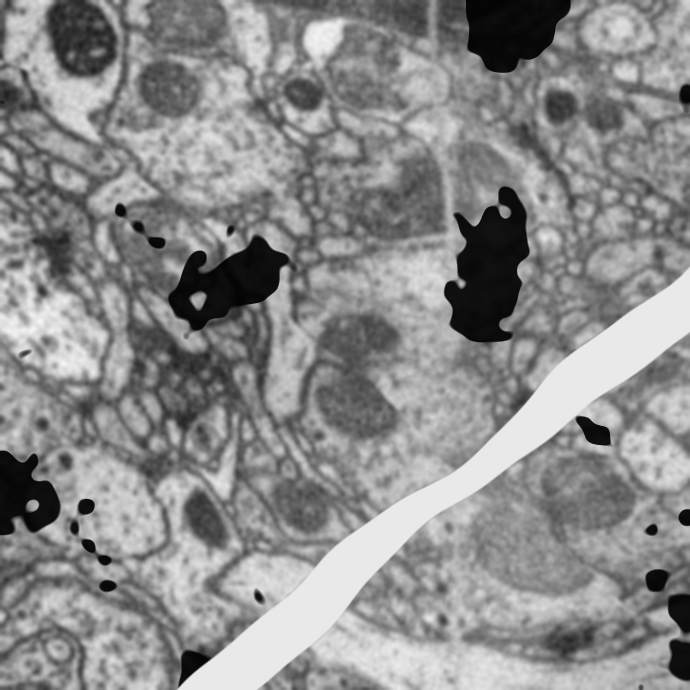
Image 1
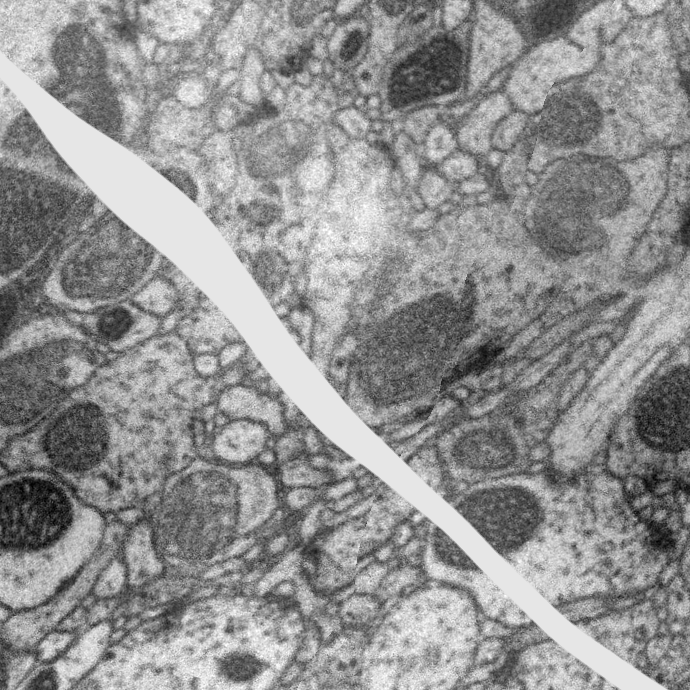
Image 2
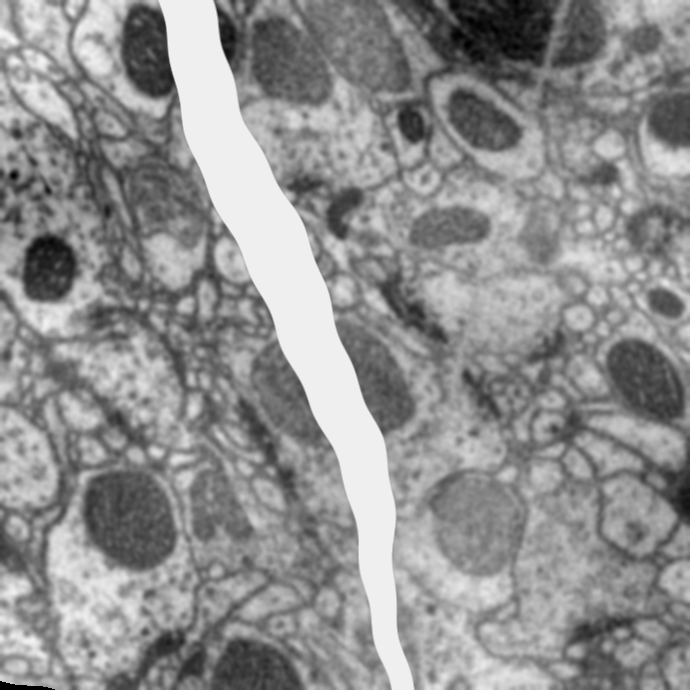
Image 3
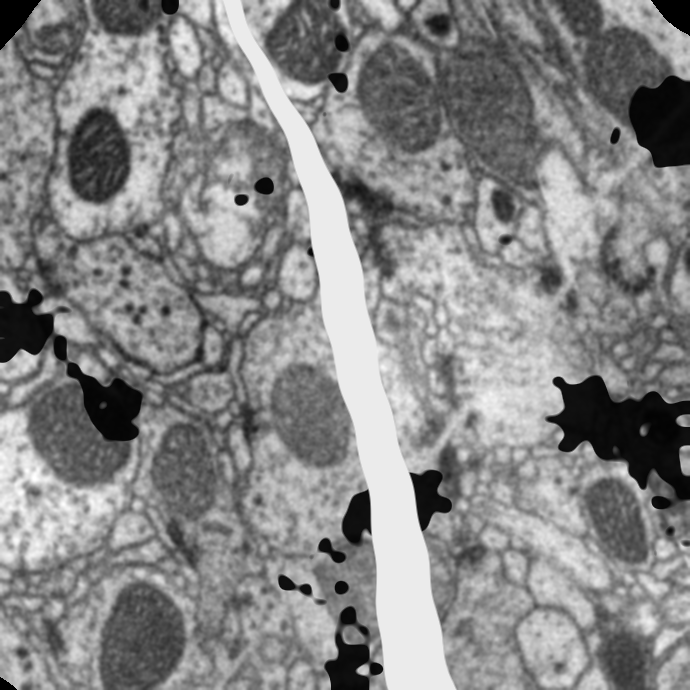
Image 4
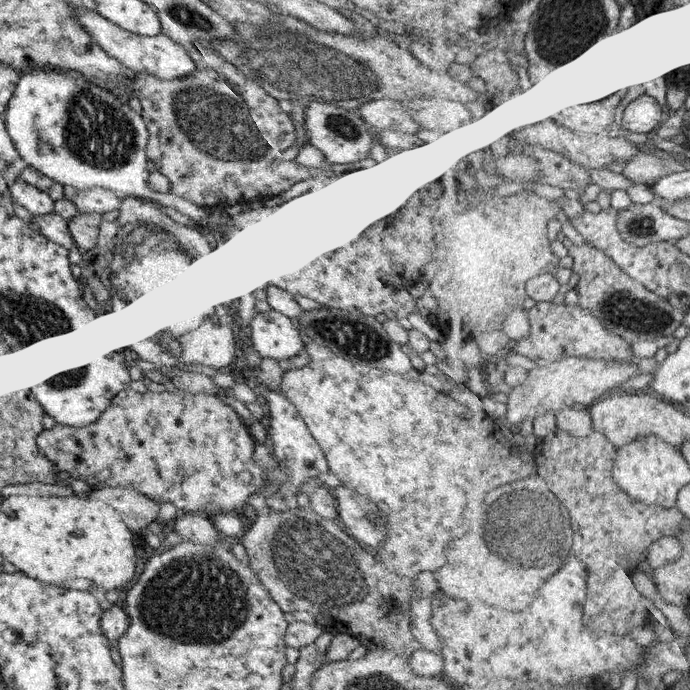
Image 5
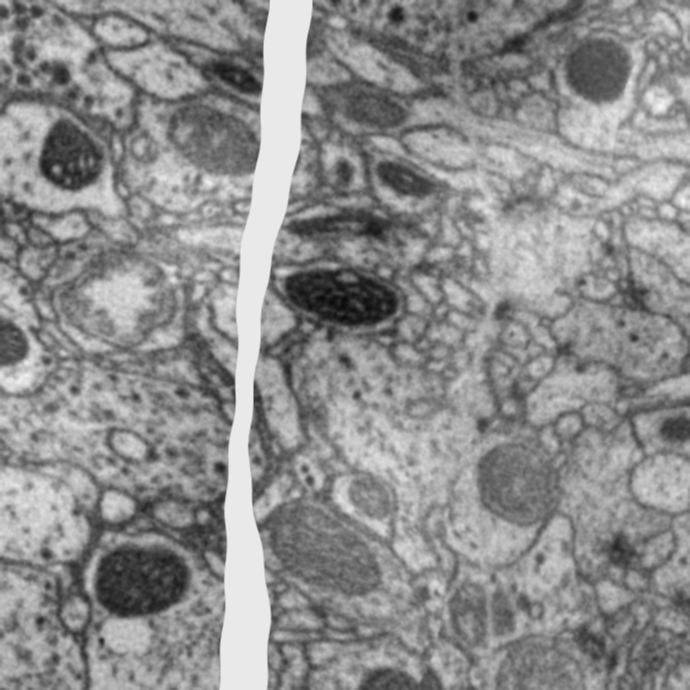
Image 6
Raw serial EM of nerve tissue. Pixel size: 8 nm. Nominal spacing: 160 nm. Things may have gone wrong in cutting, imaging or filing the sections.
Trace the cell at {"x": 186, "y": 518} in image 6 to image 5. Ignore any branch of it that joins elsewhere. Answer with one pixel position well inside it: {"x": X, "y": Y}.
{"x": 188, "y": 527}

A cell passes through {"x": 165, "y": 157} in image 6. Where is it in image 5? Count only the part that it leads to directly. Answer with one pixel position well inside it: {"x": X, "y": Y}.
{"x": 218, "y": 144}

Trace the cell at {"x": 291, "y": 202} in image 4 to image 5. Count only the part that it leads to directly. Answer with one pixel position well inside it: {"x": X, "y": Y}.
{"x": 79, "y": 133}

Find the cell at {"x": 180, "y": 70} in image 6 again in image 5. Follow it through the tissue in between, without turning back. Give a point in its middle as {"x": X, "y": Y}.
{"x": 165, "y": 59}

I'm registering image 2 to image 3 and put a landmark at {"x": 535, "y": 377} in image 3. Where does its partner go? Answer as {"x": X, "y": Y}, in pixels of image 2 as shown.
{"x": 416, "y": 173}

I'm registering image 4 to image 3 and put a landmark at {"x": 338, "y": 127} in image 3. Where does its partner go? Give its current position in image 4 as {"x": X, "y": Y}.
{"x": 422, "y": 168}

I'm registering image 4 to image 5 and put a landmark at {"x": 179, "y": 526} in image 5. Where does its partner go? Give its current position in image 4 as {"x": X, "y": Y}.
{"x": 89, "y": 369}

